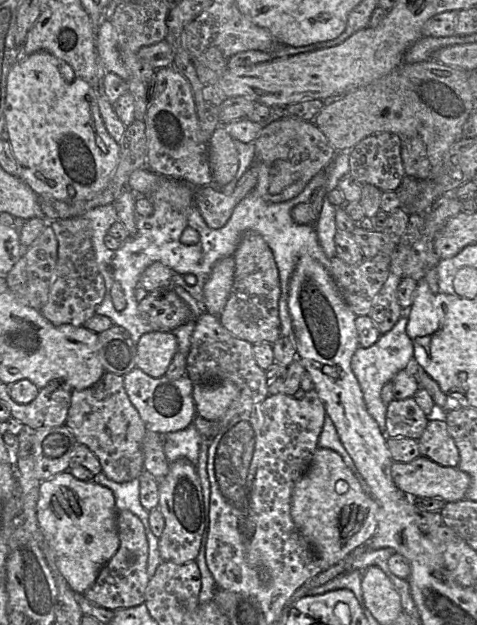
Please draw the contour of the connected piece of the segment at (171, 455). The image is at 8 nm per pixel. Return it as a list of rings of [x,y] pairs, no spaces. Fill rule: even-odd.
[[[193,423],[185,429],[164,434],[163,449],[168,463],[186,458],[197,469],[203,438]]]

